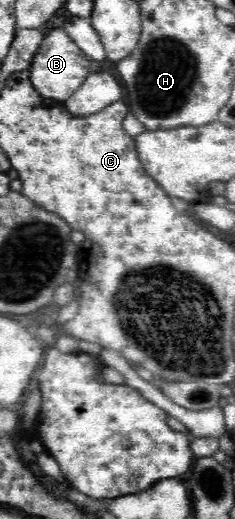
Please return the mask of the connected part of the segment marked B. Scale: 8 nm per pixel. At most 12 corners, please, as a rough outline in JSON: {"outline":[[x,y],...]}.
{"outline":[[64,28],[44,36],[29,78],[61,103],[90,74],[91,59]]}

